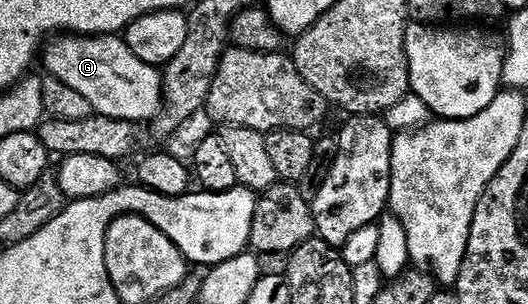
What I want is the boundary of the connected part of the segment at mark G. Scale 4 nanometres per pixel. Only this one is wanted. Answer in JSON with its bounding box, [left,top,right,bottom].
[40,34,162,122]

